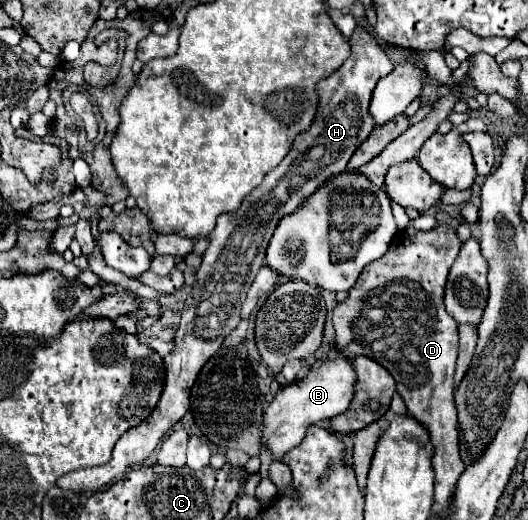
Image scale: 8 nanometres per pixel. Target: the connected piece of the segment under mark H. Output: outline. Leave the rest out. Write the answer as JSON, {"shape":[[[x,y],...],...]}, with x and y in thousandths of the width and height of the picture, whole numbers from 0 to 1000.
{"shape":[[[691,52],[672,56],[665,83],[665,110],[619,152],[600,163],[604,175],[604,206],[593,240],[563,260],[551,294],[536,306],[536,313],[517,325],[498,352],[479,363],[456,390],[456,402],[445,410],[422,410],[411,417],[411,437],[403,440],[400,467],[384,490],[381,513],[373,521],[373,537],[366,544],[366,560],[350,579],[343,625],[331,640],[331,671],[313,687],[316,733],[313,752],[290,787],[290,794],[259,821],[244,825],[229,837],[218,856],[210,894],[150,902],[108,921],[108,937],[131,940],[138,948],[157,944],[188,944],[206,933],[214,921],[229,921],[241,902],[271,890],[305,840],[347,806],[358,787],[358,744],[366,744],[381,706],[411,679],[422,652],[453,625],[456,617],[456,587],[464,579],[468,556],[475,552],[487,521],[498,513],[502,479],[509,460],[517,456],[517,440],[532,417],[555,410],[585,371],[600,367],[623,340],[650,333],[672,287],[699,263],[706,252],[706,229],[699,221],[703,179],[722,148],[744,137],[744,121],[729,106],[729,98],[714,87],[714,79],[699,67]]]}

